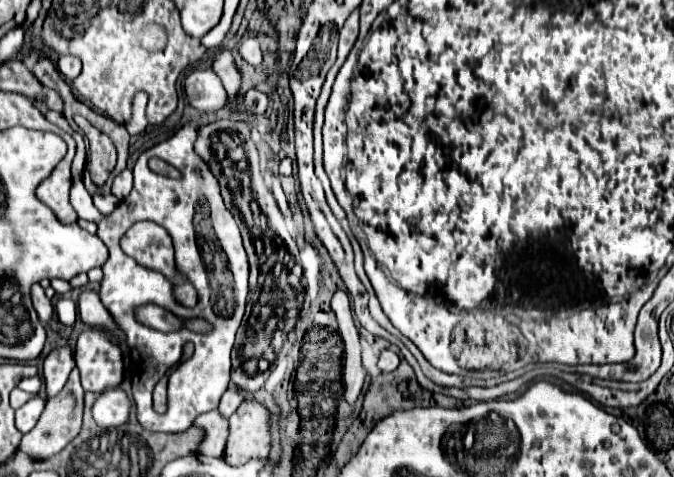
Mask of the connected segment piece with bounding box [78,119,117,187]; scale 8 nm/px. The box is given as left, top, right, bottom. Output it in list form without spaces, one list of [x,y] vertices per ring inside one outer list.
[[[80,119],[80,121],[82,123],[78,123],[78,127],[84,131],[84,135],[88,137],[88,145],[90,145],[88,169],[90,169],[92,181],[101,187],[108,180],[116,165],[117,151],[113,142],[104,133],[100,133],[92,123],[88,123],[86,119]]]

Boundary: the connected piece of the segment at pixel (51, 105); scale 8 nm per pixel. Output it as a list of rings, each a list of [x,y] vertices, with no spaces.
[[[48,89],[46,91],[46,107],[48,109],[54,109],[58,113],[64,111],[64,101],[62,101],[62,97],[60,97],[58,91],[54,91],[54,89]]]

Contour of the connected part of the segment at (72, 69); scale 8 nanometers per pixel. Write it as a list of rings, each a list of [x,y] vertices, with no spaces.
[[[62,55],[62,57],[58,59],[56,67],[58,67],[58,71],[62,73],[62,77],[64,77],[66,81],[76,79],[76,77],[80,75],[80,69],[82,69],[78,57],[74,57],[74,55]]]

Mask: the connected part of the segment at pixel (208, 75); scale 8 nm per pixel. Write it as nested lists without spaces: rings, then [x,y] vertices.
[[[195,69],[184,81],[185,95],[198,113],[218,113],[226,105],[226,91],[212,70]]]

